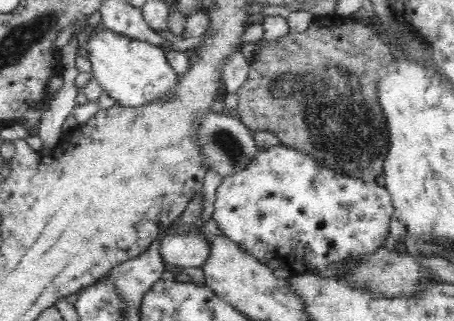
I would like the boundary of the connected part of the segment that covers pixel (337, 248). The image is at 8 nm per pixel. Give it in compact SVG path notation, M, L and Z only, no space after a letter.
M284 145L272 146L270 150L260 149L246 170L222 178L212 216L224 237L270 267L284 268L292 274L316 273L330 264L371 253L384 244L392 217L392 201L385 186L339 175L311 155Z

